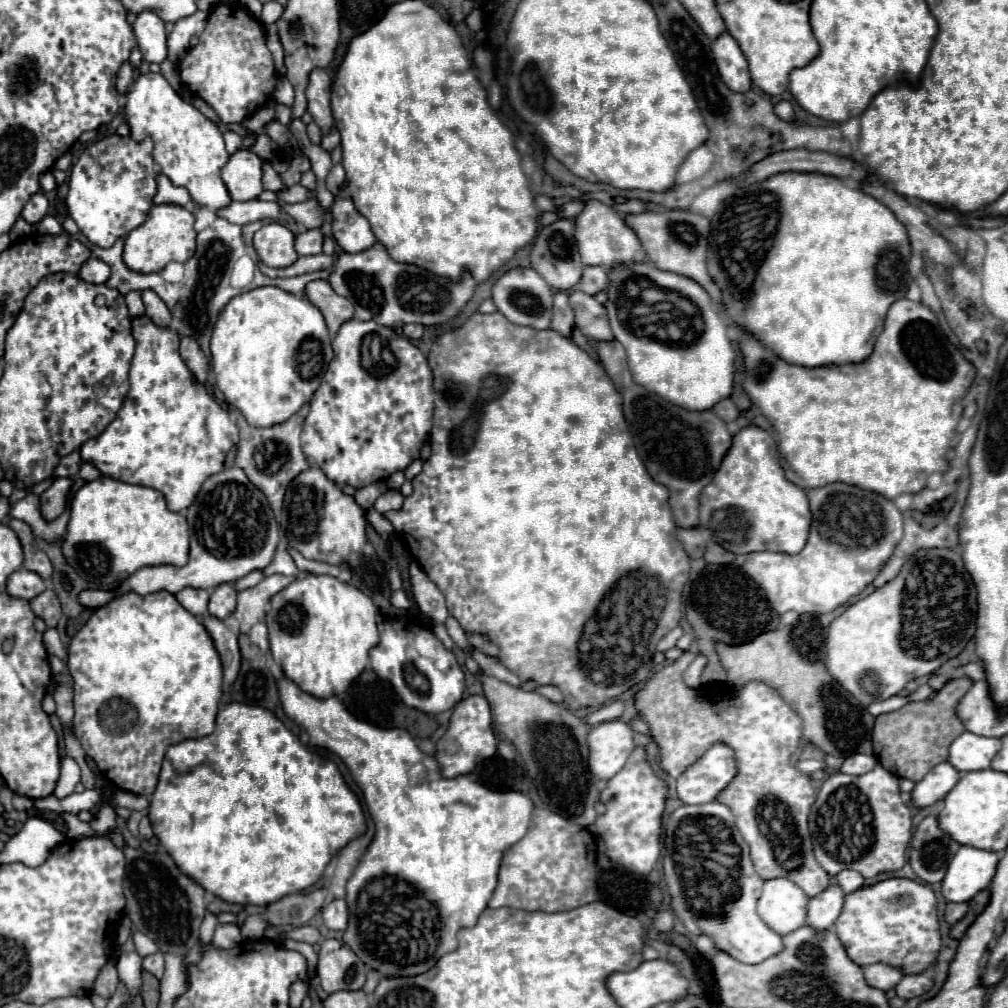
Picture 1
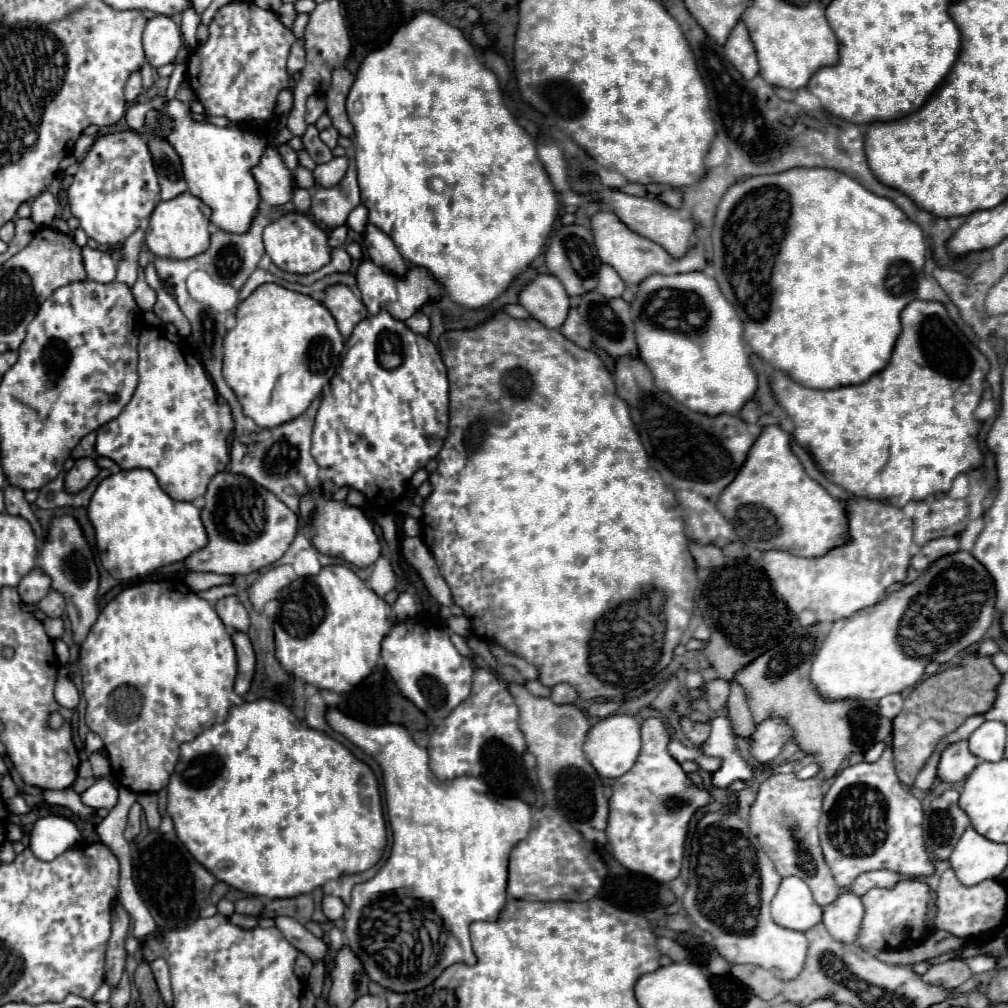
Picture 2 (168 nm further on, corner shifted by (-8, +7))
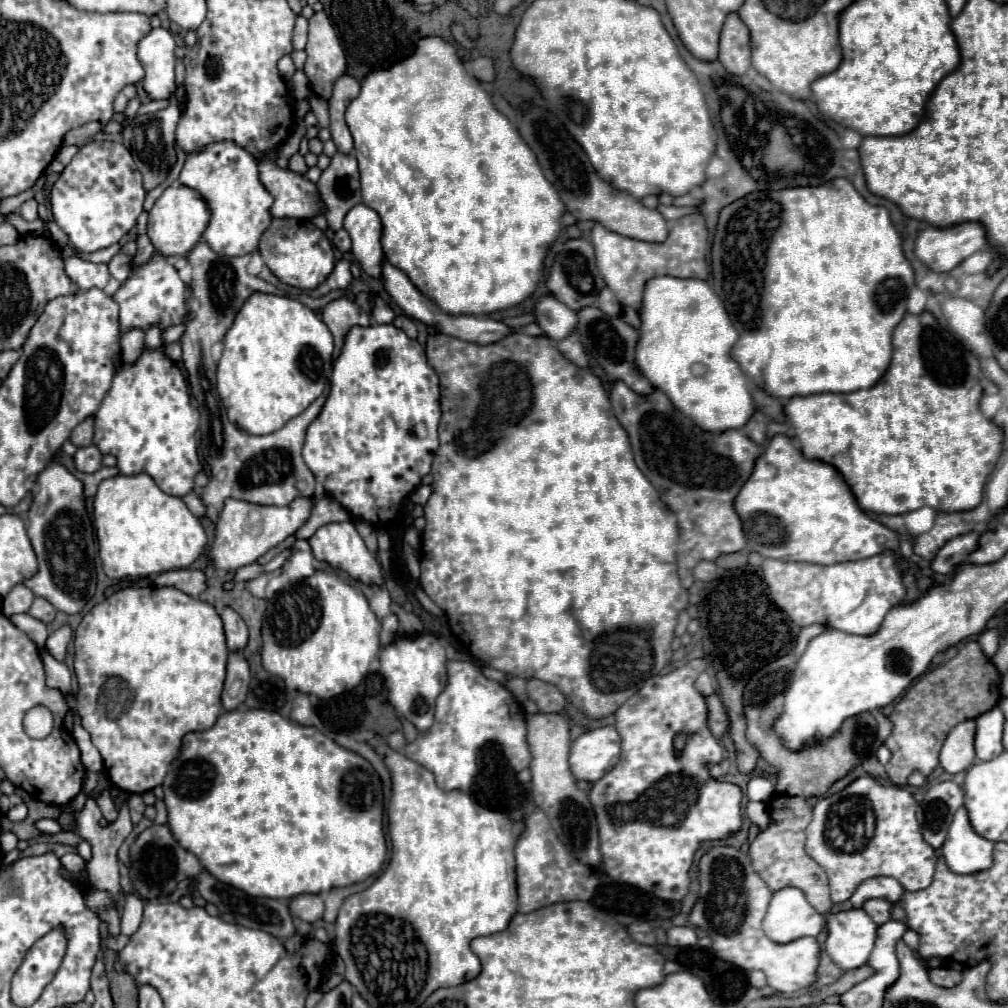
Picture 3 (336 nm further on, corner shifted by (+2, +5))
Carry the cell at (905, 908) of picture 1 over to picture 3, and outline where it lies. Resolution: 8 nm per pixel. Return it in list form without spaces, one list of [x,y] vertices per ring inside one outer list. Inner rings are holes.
[[[866,901],[864,905],[864,911],[872,917],[872,921],[876,925],[882,925],[890,919],[890,911],[892,911],[892,905],[888,901]]]

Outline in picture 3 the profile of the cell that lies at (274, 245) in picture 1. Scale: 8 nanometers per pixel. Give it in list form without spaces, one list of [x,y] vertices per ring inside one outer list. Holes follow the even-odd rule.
[[[274,219],[270,229],[260,239],[260,255],[266,267],[282,281],[300,289],[318,287],[334,269],[336,255],[330,239],[312,221],[308,225],[300,219]]]

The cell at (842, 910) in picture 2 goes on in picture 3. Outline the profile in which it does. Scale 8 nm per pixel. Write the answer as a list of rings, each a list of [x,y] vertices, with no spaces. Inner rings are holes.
[[[850,909],[850,911],[840,911],[836,915],[828,915],[828,929],[830,929],[830,933],[828,933],[826,945],[823,945],[823,951],[821,951],[818,977],[808,987],[810,991],[836,982],[845,971],[854,971],[858,967],[866,965],[868,957],[874,949],[874,941],[878,937],[876,935],[878,925],[862,909]],[[829,966],[832,966],[832,969]]]

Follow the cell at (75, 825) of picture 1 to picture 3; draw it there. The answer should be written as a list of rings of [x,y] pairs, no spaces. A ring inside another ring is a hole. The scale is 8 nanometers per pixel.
[[[126,895],[126,905],[120,917],[120,931],[124,935],[134,935],[142,921],[142,901],[136,895]]]

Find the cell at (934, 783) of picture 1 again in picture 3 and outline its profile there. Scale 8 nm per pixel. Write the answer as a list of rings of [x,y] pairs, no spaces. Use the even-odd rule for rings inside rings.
[[[976,719],[962,721],[948,733],[940,751],[940,765],[944,767],[944,771],[960,773],[974,763],[974,733]]]

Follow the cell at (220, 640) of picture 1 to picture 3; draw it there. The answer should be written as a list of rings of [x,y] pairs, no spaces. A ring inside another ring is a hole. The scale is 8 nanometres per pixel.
[[[230,653],[228,655],[228,669],[226,669],[226,681],[222,691],[222,705],[226,711],[238,709],[248,693],[250,685],[250,669],[242,653]]]

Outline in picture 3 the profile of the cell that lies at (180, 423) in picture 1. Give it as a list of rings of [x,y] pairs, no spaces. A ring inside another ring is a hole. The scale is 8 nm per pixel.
[[[144,349],[142,357],[134,363],[134,365],[122,365],[112,381],[112,387],[108,391],[108,395],[104,397],[98,413],[96,413],[96,423],[94,423],[94,445],[98,445],[98,449],[106,455],[114,455],[118,459],[118,469],[122,475],[138,475],[138,473],[146,473],[150,475],[156,485],[164,491],[164,493],[170,493],[170,495],[176,495],[176,497],[184,497],[186,493],[190,493],[194,489],[194,475],[198,471],[202,471],[202,465],[198,461],[198,447],[196,447],[196,429],[200,425],[200,413],[190,405],[190,393],[188,393],[188,383],[184,374],[184,371],[180,371],[180,367],[176,363],[172,363],[170,359],[166,359],[164,355],[164,349],[156,349],[156,351],[150,351],[150,349]]]

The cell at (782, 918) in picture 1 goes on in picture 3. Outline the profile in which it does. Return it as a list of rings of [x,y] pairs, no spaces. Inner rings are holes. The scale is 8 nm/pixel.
[[[796,887],[776,891],[764,917],[764,933],[780,945],[808,935],[816,937],[822,931],[822,925],[824,917],[806,901],[804,893]]]

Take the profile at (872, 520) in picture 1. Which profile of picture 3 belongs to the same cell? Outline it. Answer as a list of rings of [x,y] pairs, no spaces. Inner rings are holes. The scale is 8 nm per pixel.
[[[890,551],[834,565],[766,559],[762,573],[774,603],[800,627],[822,623],[852,635],[874,635],[884,615],[906,601],[906,587],[896,567],[896,557]]]

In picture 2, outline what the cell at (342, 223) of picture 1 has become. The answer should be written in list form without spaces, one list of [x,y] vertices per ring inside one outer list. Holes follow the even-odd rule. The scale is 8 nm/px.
[[[372,223],[364,227],[362,245],[368,257],[374,263],[380,263],[380,267],[396,267],[396,271],[400,271],[400,267],[408,267],[402,255],[396,251],[396,245],[392,243],[392,239]]]

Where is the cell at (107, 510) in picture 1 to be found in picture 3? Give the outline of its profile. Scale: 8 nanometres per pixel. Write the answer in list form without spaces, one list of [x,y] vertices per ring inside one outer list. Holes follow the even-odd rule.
[[[116,475],[100,483],[94,499],[94,523],[100,545],[100,559],[104,573],[110,579],[122,577],[150,577],[164,571],[190,567],[206,549],[208,537],[202,523],[188,511],[180,497],[164,493],[150,475]]]

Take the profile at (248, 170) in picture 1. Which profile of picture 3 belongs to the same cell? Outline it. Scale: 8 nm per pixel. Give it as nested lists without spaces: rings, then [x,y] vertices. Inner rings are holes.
[[[268,153],[264,159],[260,159],[258,169],[262,183],[274,197],[274,217],[312,219],[324,211],[316,183],[290,169],[280,169],[276,165],[276,153]]]

